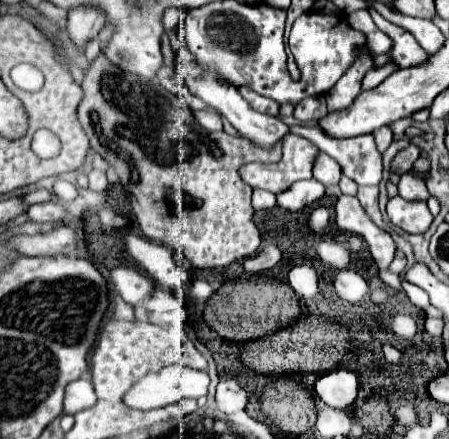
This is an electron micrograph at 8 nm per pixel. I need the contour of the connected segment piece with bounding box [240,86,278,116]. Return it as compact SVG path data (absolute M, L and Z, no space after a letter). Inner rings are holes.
M246 86L240 88L240 94L244 96L244 100L246 100L254 110L266 112L266 114L270 114L270 116L278 116L278 104L276 104L274 100L262 98L260 94L256 94L254 90L250 90L250 88L246 88Z

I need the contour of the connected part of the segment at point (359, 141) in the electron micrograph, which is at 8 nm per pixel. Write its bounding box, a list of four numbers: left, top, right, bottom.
[290,124,382,186]

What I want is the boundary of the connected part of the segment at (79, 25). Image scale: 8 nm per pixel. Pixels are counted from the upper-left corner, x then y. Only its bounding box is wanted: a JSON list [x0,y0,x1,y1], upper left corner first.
[66,6,104,48]

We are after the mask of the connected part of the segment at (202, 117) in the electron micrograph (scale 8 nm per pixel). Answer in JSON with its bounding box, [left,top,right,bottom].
[194,110,222,132]

